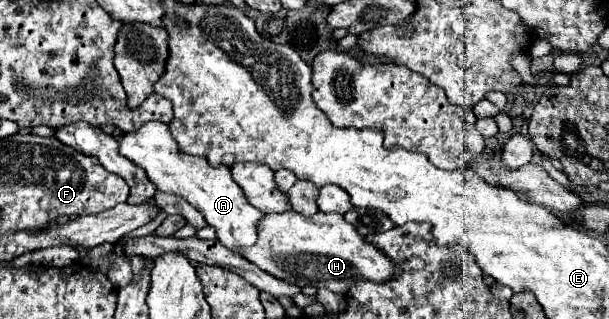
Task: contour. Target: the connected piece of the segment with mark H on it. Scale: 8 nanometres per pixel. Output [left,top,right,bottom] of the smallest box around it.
[241,211,401,293]

